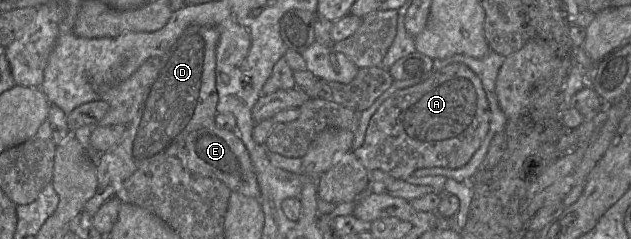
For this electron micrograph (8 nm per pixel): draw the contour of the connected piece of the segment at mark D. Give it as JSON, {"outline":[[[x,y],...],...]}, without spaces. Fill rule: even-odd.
{"outline":[[[191,25],[185,29],[168,52],[161,57],[161,69],[154,84],[144,96],[143,102],[127,126],[120,143],[97,160],[97,189],[85,204],[81,217],[91,219],[100,207],[117,192],[145,161],[163,154],[167,148],[189,132],[214,122],[217,114],[216,48],[218,31],[210,26]]]}

